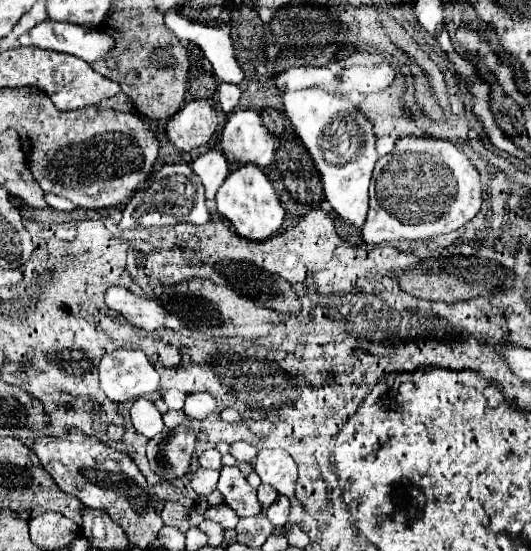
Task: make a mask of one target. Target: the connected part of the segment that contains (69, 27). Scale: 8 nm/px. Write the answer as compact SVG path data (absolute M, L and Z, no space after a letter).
M46 19L38 23L34 29L20 35L18 41L20 45L68 53L68 55L84 59L86 63L104 59L114 47L112 37L98 29L80 27L74 23L54 21L54 19Z

